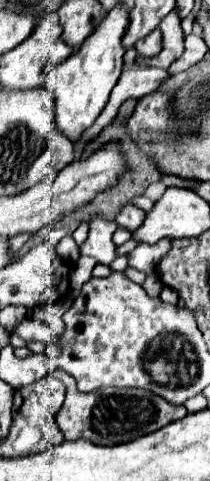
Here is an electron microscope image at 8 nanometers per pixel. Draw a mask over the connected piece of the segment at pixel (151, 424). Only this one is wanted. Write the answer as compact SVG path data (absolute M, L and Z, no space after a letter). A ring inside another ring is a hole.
M52 371L52 377L60 379L66 385L66 401L58 413L58 427L62 429L68 441L88 439L96 445L118 445L132 441L136 437L148 435L162 429L164 425L182 419L188 411L184 407L172 405L160 395L144 389L100 389L96 393L82 393L76 389L76 379L66 371ZM114 391L114 393L112 393Z

